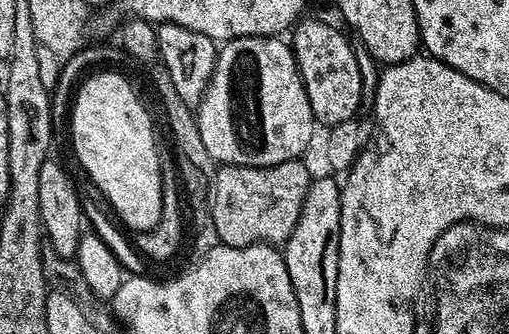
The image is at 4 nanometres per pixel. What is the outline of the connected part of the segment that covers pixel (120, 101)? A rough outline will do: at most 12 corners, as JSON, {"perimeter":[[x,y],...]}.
{"perimeter":[[126,74],[79,84],[69,140],[132,232],[163,208],[155,127]]}

